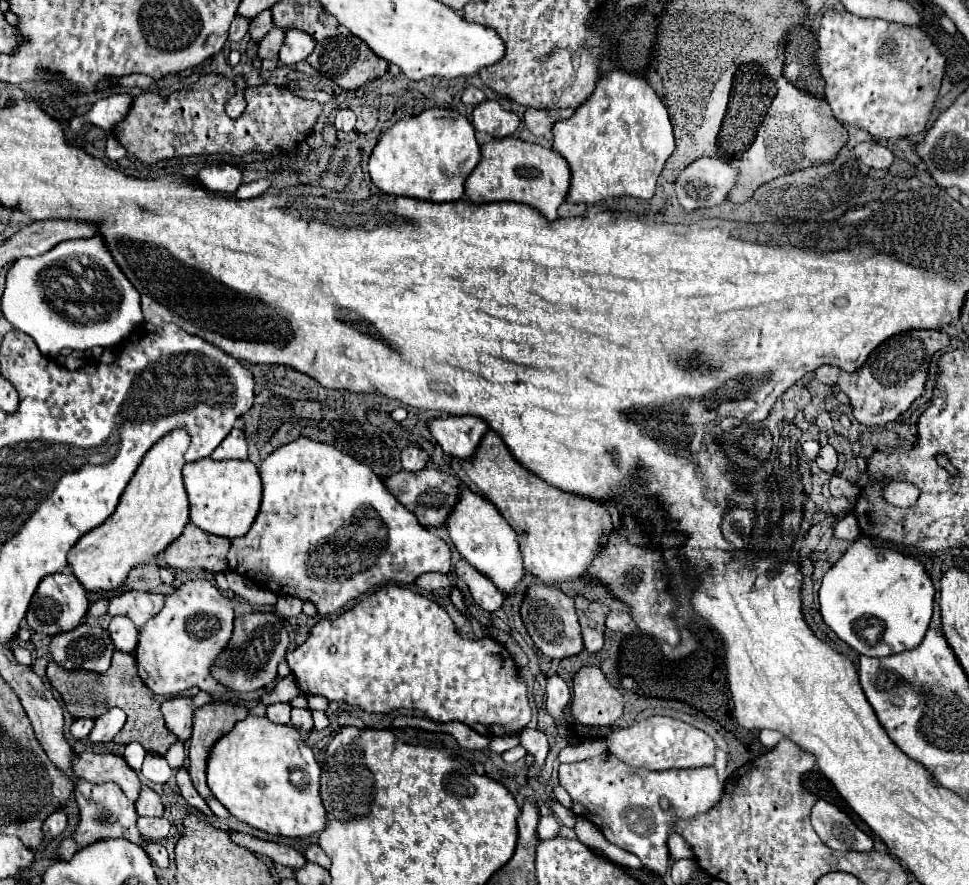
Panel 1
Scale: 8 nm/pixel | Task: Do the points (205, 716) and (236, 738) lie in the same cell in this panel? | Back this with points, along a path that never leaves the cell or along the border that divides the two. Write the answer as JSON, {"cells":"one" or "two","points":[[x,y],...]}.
{"cells":"two","points":[[214,796],[211,790],[208,790],[206,780],[209,749],[213,747],[215,741],[220,736],[231,731],[237,721],[246,719],[250,715]]}

